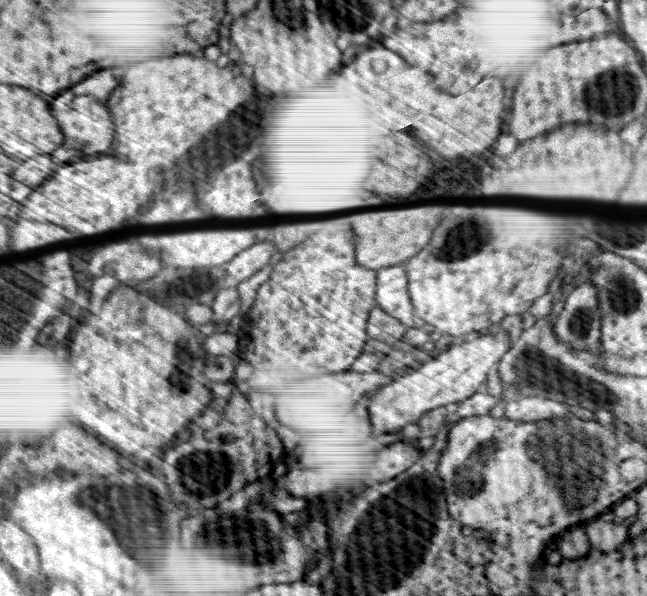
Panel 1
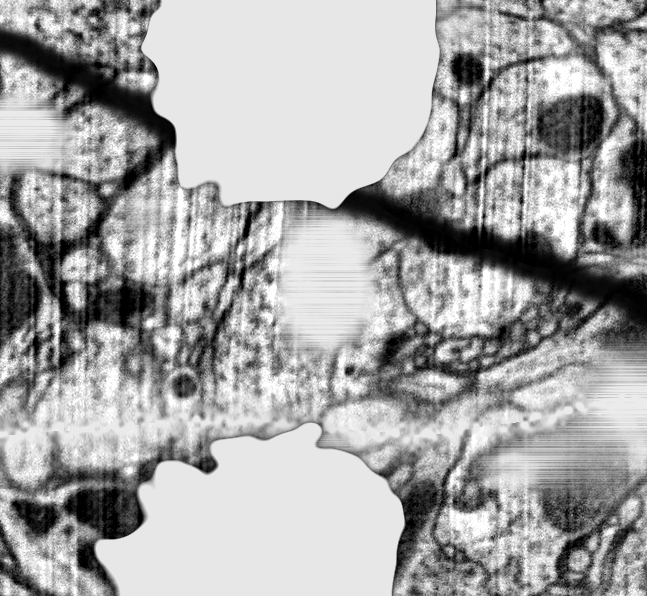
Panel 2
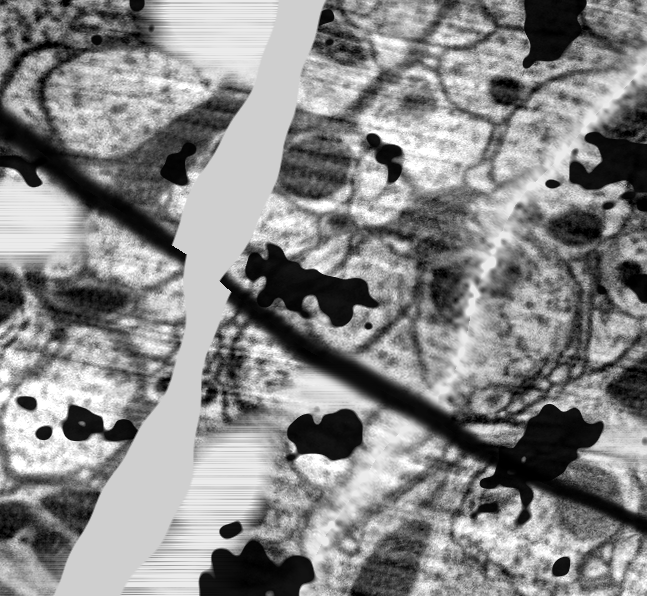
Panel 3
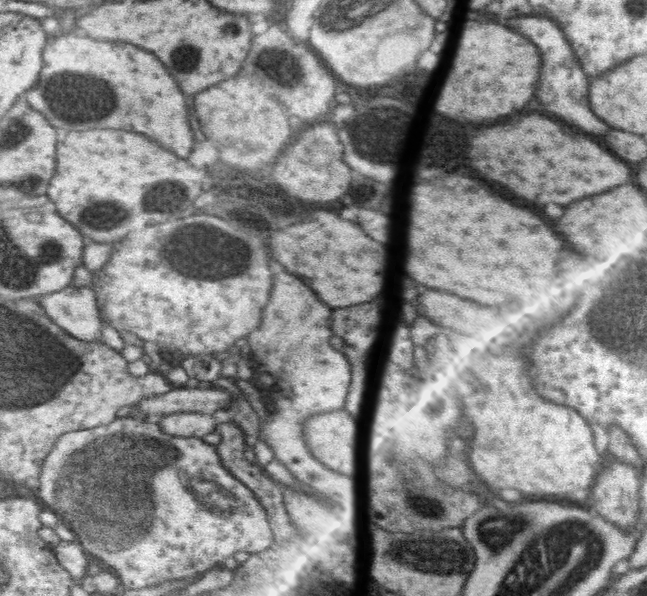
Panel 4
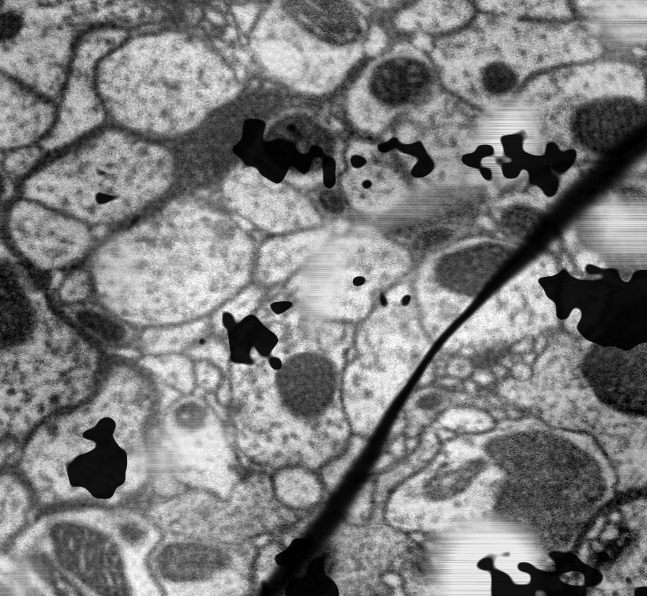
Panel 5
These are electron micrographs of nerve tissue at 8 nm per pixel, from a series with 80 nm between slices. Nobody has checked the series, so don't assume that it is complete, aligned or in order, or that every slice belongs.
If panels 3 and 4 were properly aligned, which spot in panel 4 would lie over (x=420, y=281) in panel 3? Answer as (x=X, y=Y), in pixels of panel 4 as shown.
(x=267, y=247)

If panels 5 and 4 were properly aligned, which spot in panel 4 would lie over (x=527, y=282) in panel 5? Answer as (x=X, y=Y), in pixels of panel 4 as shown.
(x=122, y=290)

